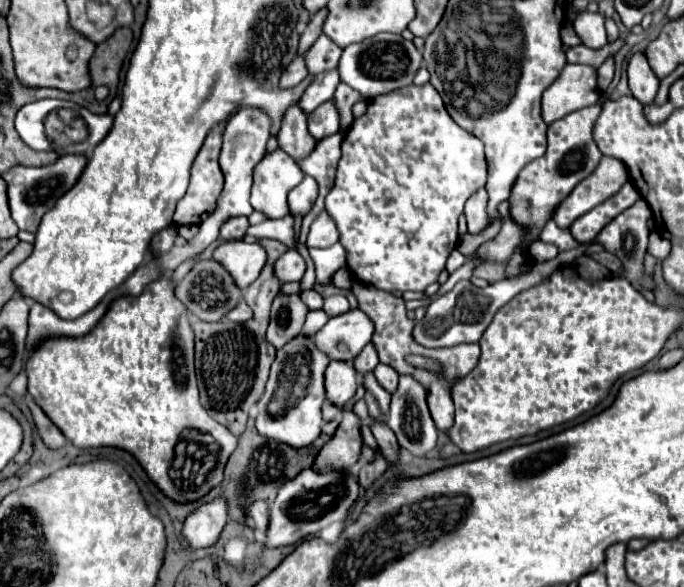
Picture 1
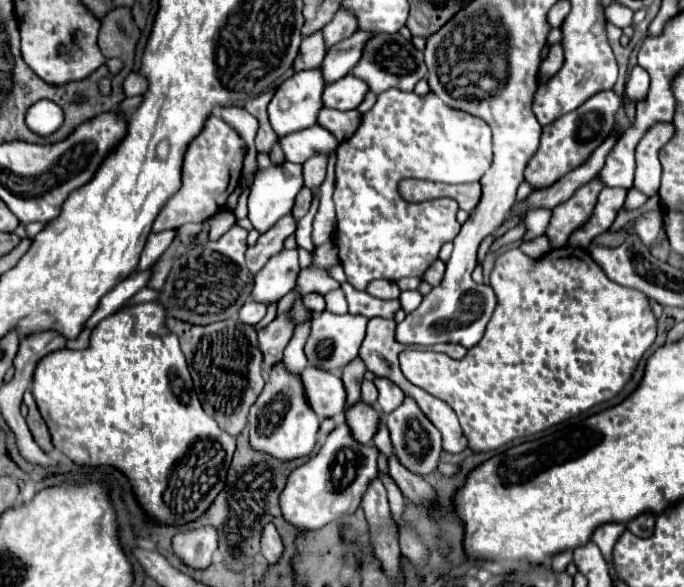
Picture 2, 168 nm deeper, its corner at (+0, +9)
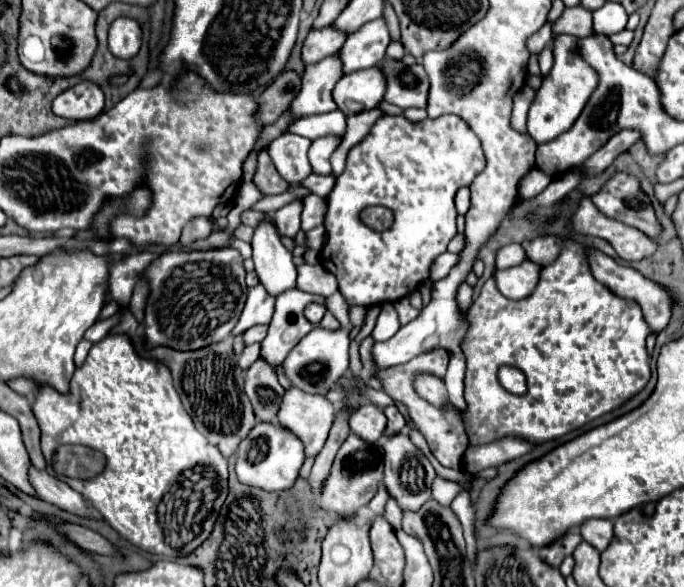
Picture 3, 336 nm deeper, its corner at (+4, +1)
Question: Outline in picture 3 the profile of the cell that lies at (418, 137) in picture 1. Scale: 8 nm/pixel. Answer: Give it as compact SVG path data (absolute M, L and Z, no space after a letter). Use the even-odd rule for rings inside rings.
M382 116L370 130L370 134L360 142L356 144L350 152L348 152L348 160L346 160L346 168L344 172L338 176L338 182L334 186L334 190L330 192L328 196L328 214L326 214L326 234L328 234L328 242L326 246L320 250L320 264L332 272L338 280L338 290L342 292L342 296L348 300L350 306L374 306L374 304L386 304L386 302L396 302L404 296L408 296L410 292L414 292L420 282L428 280L430 278L430 266L434 262L436 256L440 256L442 252L446 252L446 246L448 242L456 236L456 208L454 208L454 194L458 188L462 186L470 186L470 182L474 180L474 176L478 172L482 172L486 166L486 160L484 160L484 152L482 152L482 146L480 146L480 140L474 136L474 132L466 126L466 122L458 116L440 116L436 120L422 120L422 122L408 122L404 116ZM366 206L386 206L394 212L394 222L388 230L384 232L374 232L370 230L368 226L364 226L360 222L360 212L366 208Z

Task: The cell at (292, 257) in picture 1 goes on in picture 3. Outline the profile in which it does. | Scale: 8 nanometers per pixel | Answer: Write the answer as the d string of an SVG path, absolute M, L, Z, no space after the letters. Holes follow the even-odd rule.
M258 284L256 288L250 288L248 292L248 300L246 306L242 310L242 316L236 324L236 328L232 330L234 336L244 334L250 326L258 326L258 324L268 324L272 314L274 314L274 298L268 296L266 290L262 290L262 286Z

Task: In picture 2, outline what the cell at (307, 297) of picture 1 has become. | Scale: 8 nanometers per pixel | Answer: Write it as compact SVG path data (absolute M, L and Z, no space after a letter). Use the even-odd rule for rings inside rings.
M304 294L302 304L312 312L322 312L324 310L324 296L320 296L320 294Z

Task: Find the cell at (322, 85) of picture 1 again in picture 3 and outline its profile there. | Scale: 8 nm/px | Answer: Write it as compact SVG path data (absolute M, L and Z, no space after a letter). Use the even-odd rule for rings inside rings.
M372 20L366 22L360 30L348 36L344 48L340 50L340 58L344 64L344 72L372 68L382 62L384 52L390 44L390 32L386 20Z

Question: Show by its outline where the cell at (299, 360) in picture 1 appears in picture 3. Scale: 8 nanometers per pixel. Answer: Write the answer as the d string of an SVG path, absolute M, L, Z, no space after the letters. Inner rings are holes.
M258 422L246 440L238 446L238 460L236 460L236 476L242 484L250 488L260 488L266 492L280 492L294 486L300 466L304 462L304 446L302 442L292 436L288 430L282 430L278 424Z

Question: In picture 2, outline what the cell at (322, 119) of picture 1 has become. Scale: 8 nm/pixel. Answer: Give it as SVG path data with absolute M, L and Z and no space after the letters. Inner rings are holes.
M344 76L342 80L324 88L322 102L326 108L334 108L334 110L342 110L342 112L354 110L364 100L366 92L368 92L366 82L360 82L354 76Z

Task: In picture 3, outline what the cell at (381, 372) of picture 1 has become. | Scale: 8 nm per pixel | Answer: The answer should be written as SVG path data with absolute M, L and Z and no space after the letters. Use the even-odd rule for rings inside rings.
M388 406L388 408L384 408L384 414L386 414L386 418L388 418L388 426L386 426L386 436L394 436L394 434L398 434L404 426L406 426L406 422L404 422L404 418L402 418L402 414L396 410L396 406Z

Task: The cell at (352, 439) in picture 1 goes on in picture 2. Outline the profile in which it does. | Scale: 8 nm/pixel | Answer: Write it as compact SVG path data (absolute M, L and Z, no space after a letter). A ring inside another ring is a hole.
M356 402L354 406L350 406L350 410L344 410L344 418L356 442L372 444L372 436L376 434L380 422L380 412L376 408L364 402Z

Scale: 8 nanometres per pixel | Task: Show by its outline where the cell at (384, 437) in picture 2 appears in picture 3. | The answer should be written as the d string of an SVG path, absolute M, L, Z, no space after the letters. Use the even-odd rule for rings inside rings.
M380 486L378 494L374 496L374 500L368 504L372 510L376 510L376 516L382 516L384 514L384 506L386 506L386 500L388 500L388 492L384 492L386 488Z

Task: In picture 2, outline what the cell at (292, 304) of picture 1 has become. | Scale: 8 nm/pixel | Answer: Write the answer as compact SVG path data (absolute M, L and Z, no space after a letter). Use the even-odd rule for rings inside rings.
M290 310L278 314L266 328L258 330L258 342L264 354L266 368L282 360L282 352L292 338L292 330L294 330L294 322L290 322Z

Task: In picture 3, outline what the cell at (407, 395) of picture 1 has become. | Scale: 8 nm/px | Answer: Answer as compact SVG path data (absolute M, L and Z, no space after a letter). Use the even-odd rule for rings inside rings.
M402 430L396 436L386 436L384 452L386 452L386 456L384 456L384 466L386 466L384 486L386 486L386 490L390 494L390 498L394 498L398 502L398 508L402 512L406 512L406 510L410 510L410 512L420 510L430 500L430 484L436 478L436 472L434 472L432 464L410 442L410 436L406 434L406 430Z

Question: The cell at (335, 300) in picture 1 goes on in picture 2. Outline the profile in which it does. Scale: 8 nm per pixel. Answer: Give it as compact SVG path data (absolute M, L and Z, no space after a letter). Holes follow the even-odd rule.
M340 288L338 290L332 290L324 298L326 298L326 310L328 312L334 312L334 314L346 314L348 312L348 304L346 304L344 292Z

